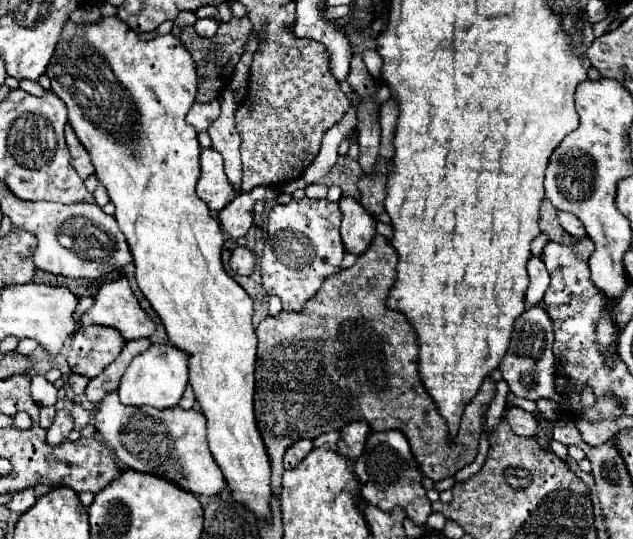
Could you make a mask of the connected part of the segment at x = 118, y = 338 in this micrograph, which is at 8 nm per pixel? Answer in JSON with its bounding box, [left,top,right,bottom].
[67,326,125,378]

